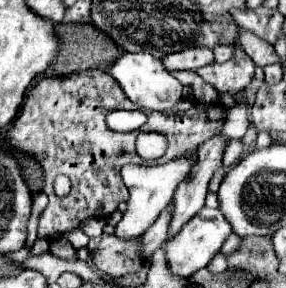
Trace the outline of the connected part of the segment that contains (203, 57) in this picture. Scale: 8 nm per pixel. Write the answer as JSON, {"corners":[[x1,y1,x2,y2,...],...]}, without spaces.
{"corners":[[186,48,182,52,168,54,162,62,168,70,198,70,214,62,214,54,210,48]]}

